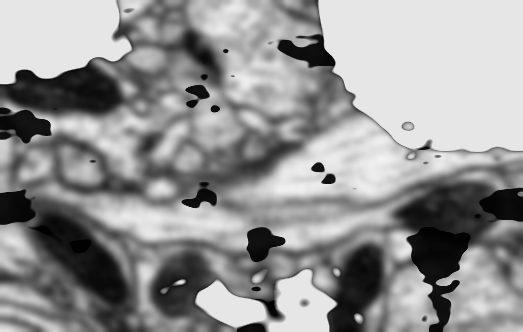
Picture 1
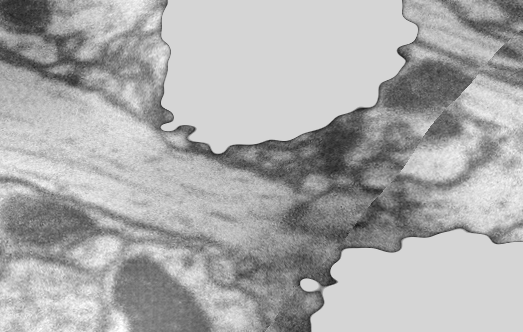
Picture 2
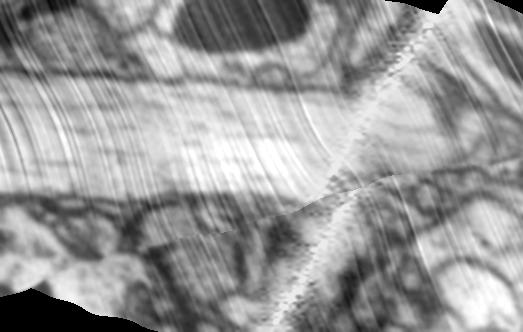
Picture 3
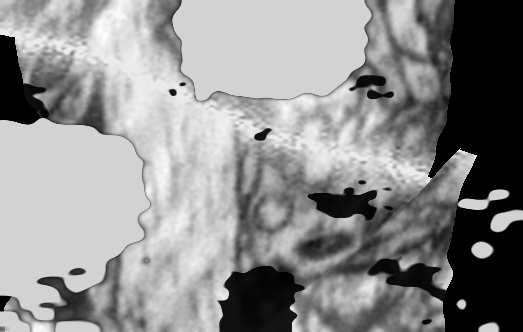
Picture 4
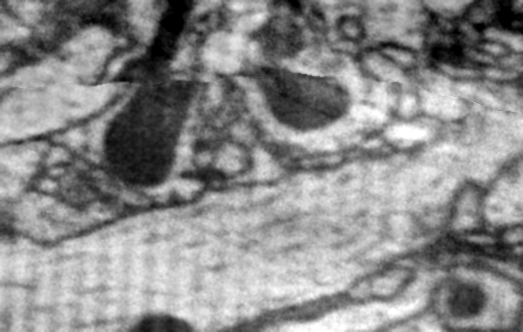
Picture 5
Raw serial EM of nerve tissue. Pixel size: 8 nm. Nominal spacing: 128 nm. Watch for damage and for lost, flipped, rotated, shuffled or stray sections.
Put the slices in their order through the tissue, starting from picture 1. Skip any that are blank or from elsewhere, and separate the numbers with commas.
1, 2, 3, 4, 5

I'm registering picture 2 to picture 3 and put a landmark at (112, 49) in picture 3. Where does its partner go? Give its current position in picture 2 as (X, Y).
(53, 229)

